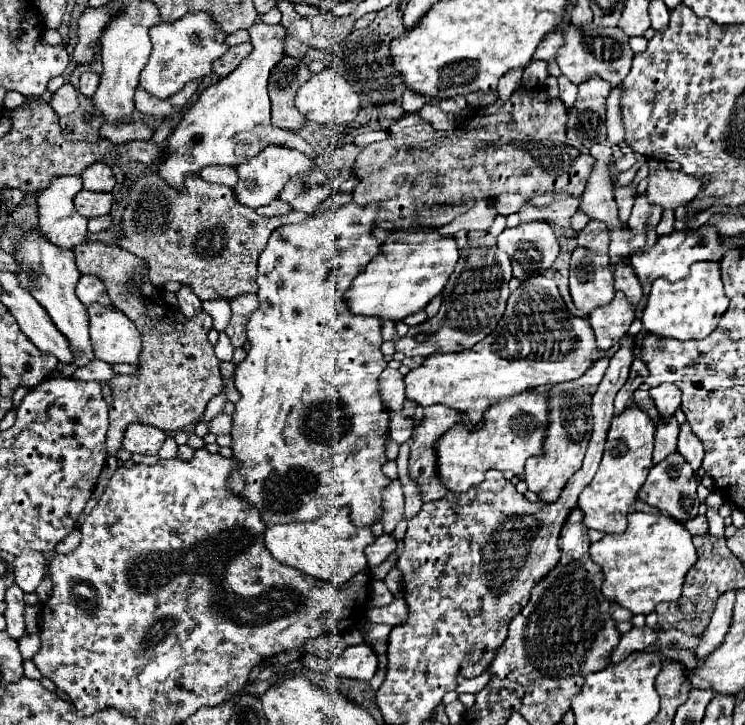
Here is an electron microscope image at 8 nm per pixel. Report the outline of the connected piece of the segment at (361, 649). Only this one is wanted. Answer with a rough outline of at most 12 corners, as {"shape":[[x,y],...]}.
{"shape":[[363,641],[333,657],[335,675],[371,681],[377,655]]}

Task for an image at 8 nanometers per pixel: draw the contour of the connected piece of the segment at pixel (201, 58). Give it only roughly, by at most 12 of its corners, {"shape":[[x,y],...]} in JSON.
{"shape":[[209,13],[151,29],[139,85],[159,99],[229,49]]}

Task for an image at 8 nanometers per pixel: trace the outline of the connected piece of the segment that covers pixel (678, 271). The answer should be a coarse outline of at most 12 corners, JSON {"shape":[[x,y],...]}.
{"shape":[[713,225],[673,231],[633,255],[639,281],[679,281],[697,261],[721,261]]}

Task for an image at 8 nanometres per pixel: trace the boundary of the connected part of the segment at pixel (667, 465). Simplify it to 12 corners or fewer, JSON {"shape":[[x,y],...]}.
{"shape":[[675,451],[653,465],[639,497],[685,523],[697,481]]}

